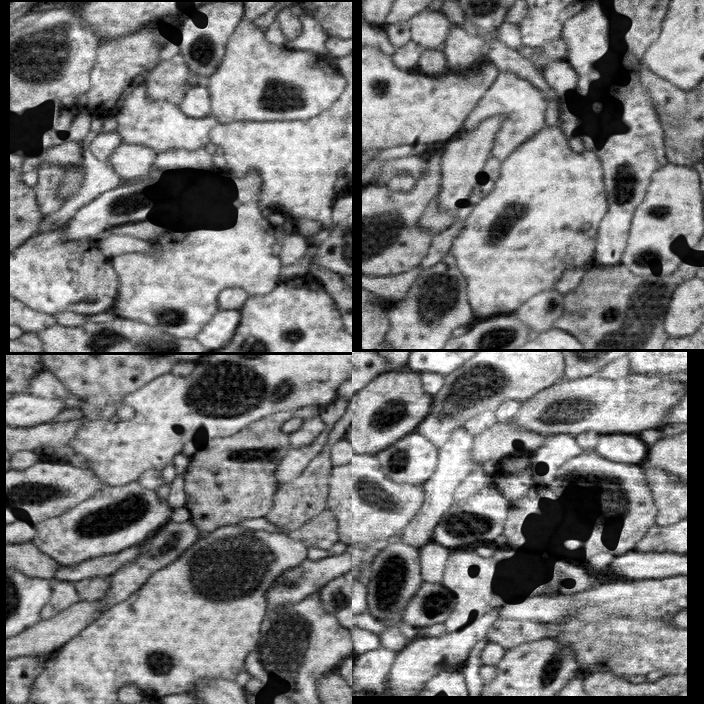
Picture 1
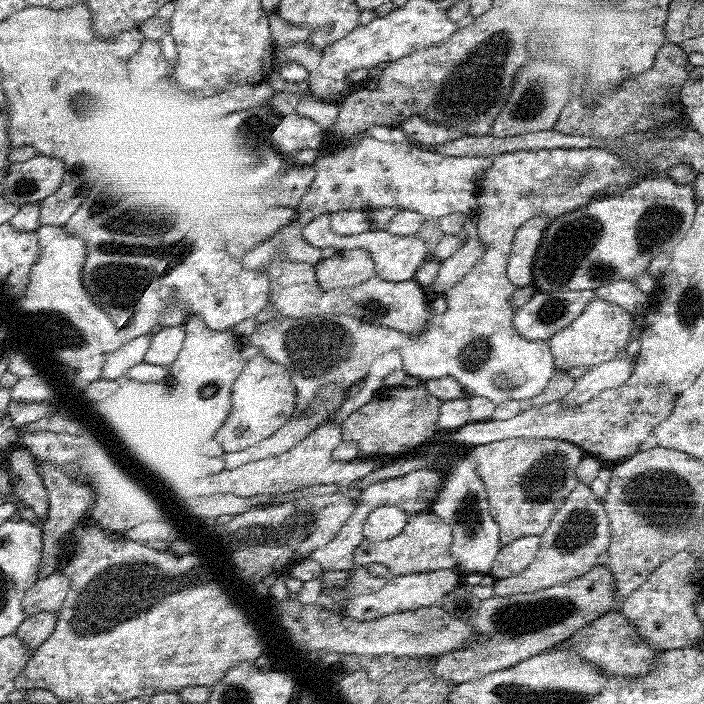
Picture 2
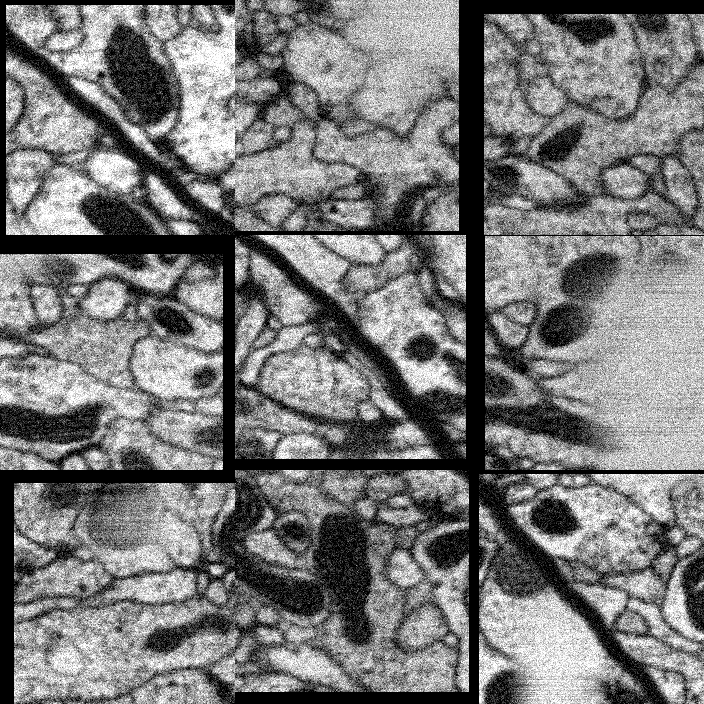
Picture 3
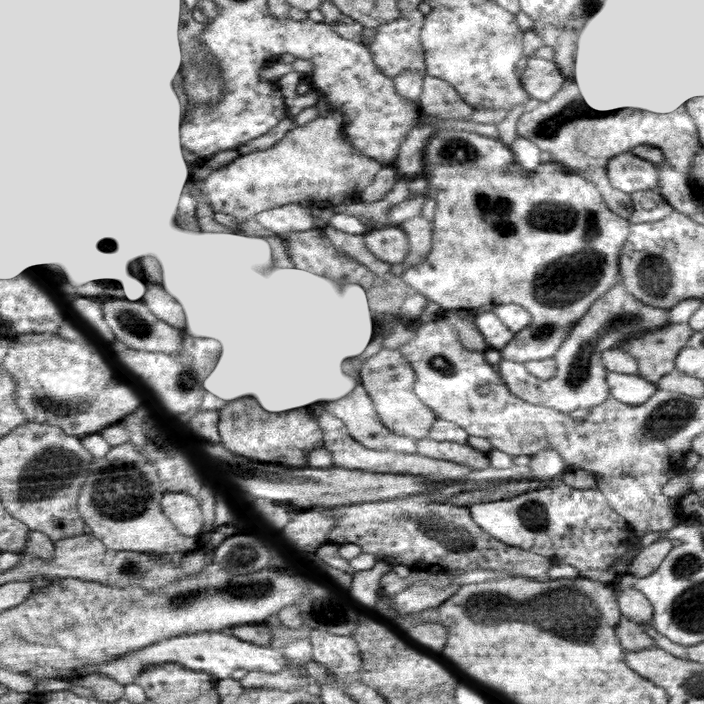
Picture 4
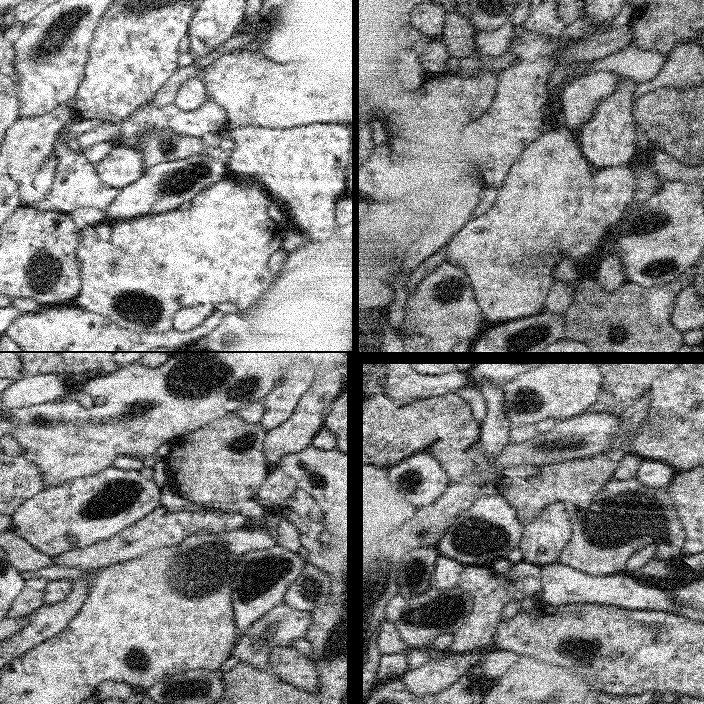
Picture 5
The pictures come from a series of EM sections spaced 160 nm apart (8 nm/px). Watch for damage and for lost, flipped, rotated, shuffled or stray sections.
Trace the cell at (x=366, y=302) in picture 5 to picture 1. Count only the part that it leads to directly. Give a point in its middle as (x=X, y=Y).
(x=394, y=288)

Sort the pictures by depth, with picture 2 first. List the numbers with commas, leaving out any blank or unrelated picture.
2, 4, 3, 5, 1

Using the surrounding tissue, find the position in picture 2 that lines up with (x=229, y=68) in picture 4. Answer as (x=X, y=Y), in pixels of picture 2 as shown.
(x=449, y=71)

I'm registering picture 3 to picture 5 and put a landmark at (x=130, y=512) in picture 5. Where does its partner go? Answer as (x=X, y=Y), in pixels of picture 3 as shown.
(x=549, y=537)

